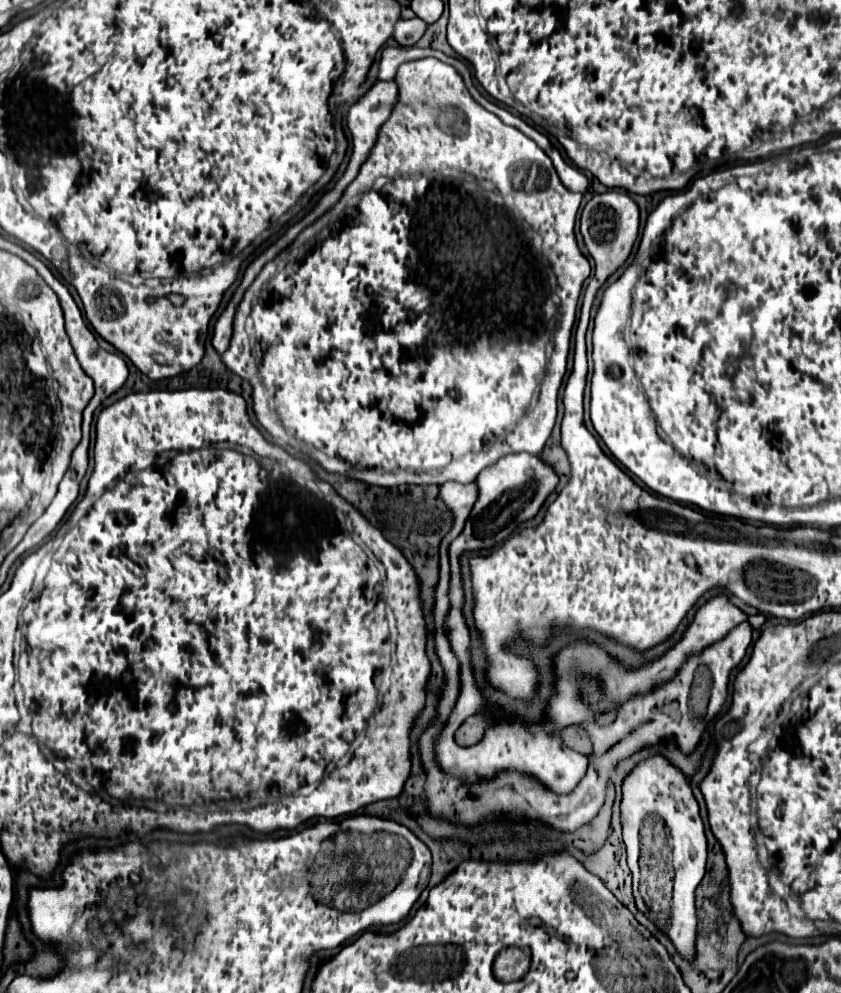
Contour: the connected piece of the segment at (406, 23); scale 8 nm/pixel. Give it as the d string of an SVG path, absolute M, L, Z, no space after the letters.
M412 18L412 20L398 20L394 26L394 34L392 38L400 44L400 46L412 46L420 40L420 36L426 30L426 22L420 18Z

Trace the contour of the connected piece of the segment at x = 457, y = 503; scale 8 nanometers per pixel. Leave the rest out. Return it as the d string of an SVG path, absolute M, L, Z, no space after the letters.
M446 482L444 486L440 486L440 496L442 496L442 502L450 508L454 516L454 528L456 528L466 522L468 512L476 502L476 484Z

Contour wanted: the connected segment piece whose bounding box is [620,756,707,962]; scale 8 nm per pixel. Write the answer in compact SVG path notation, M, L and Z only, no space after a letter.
M654 756L650 760L640 762L630 776L622 784L622 824L624 836L638 836L640 828L644 826L650 814L656 814L670 830L672 846L674 846L674 896L672 896L672 914L668 922L662 922L662 932L672 940L678 954L686 962L696 960L696 906L694 906L694 892L700 880L706 874L707 839L705 828L700 820L698 802L690 790L688 780L684 774L674 768L662 756Z

